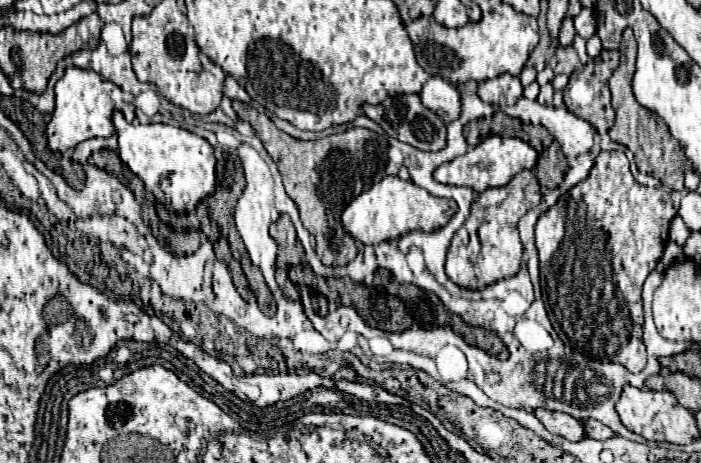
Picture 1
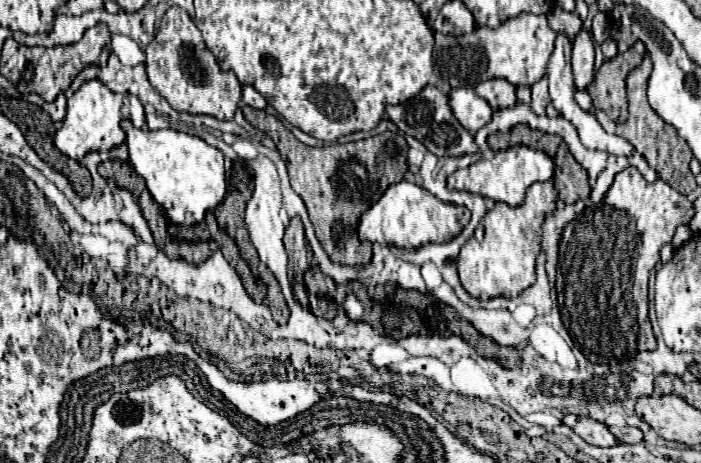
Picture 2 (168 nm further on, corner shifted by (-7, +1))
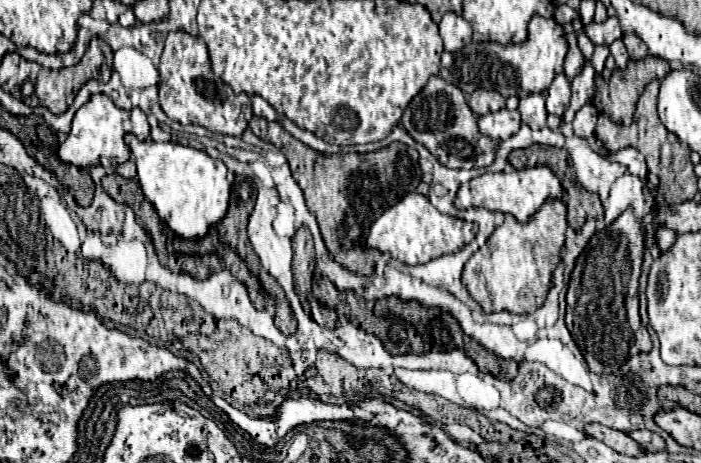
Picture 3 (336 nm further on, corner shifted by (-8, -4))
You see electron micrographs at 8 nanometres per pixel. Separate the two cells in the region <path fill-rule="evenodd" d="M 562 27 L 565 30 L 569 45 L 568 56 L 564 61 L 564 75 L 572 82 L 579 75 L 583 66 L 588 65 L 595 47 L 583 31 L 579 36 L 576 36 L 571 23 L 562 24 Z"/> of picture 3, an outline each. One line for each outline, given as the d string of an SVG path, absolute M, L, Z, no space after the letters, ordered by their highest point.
M571 23L562 24L563 29L568 38L569 52L564 61L564 75L569 78L569 81L579 75L583 66L588 65L588 62L583 58L583 54L577 45L578 36L576 36L575 30Z
M583 31L578 36L577 45L579 46L579 49L583 54L583 58L585 58L586 61L588 62L594 53L595 47L593 43L590 41L590 39L587 38L586 35L584 35Z

